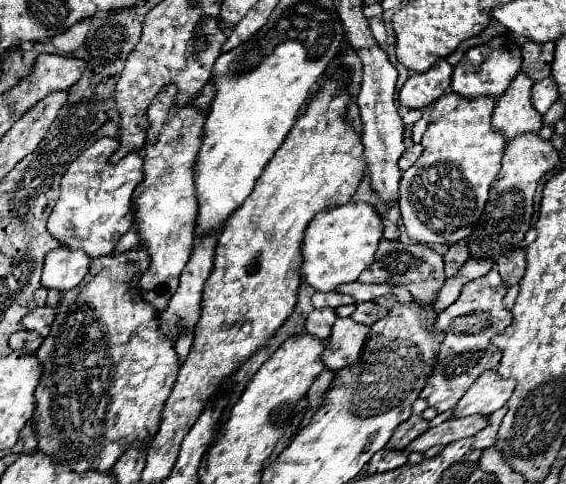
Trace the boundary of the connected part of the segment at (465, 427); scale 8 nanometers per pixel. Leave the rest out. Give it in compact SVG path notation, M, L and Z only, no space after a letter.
M481 414L465 416L465 418L451 418L451 420L435 426L435 428L431 428L431 432L425 432L425 436L421 436L421 440L415 440L405 450L407 452L427 452L435 444L443 444L445 446L445 444L451 444L455 440L475 436L487 424L489 424L489 418L481 416Z

